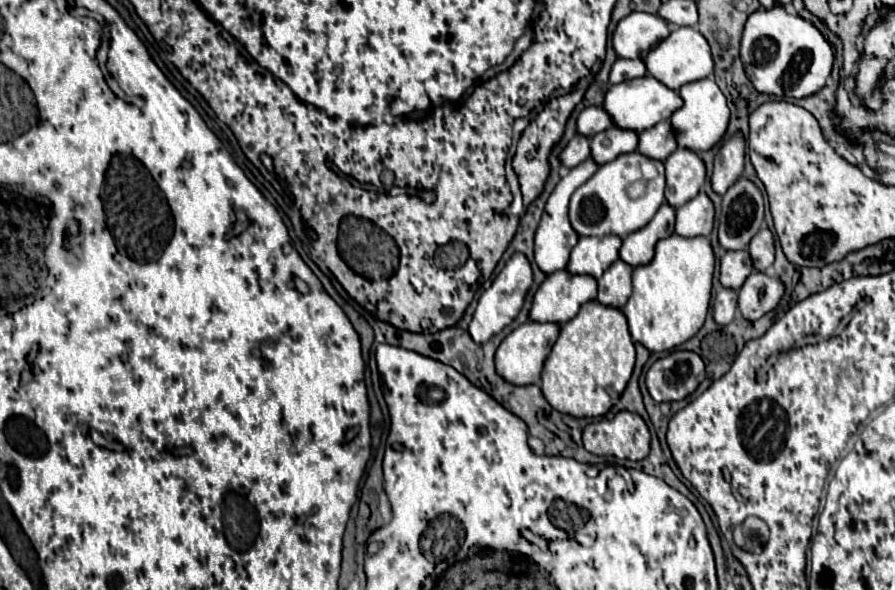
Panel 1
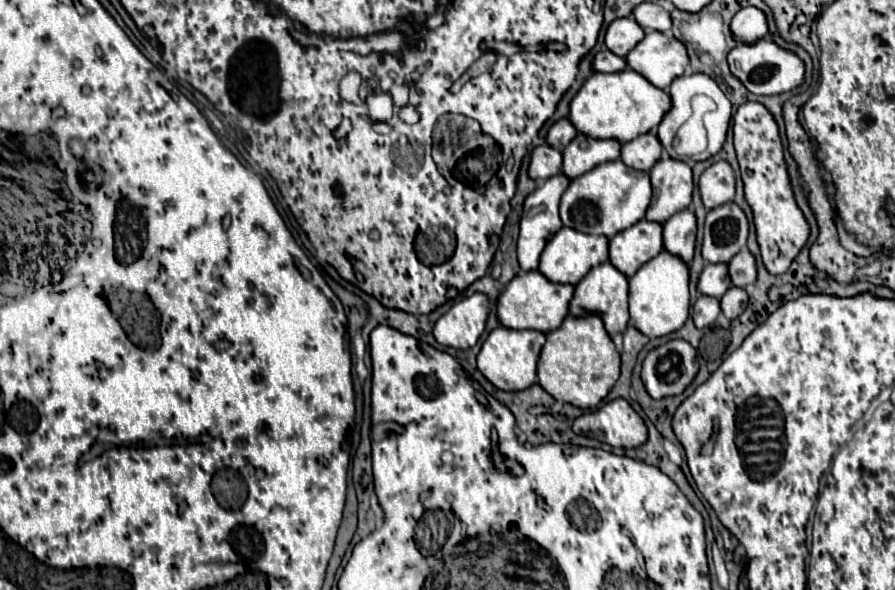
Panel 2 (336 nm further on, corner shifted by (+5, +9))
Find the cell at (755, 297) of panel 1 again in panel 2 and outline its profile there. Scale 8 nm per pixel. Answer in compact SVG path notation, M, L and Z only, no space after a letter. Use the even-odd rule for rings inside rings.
M731 287L723 297L721 297L721 311L725 313L727 319L739 317L749 303L749 295L741 287Z

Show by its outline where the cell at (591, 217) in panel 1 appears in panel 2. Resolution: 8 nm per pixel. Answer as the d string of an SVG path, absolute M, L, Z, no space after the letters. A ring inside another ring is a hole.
M621 159L607 161L593 167L589 173L573 179L561 197L559 213L565 227L581 233L615 237L619 231L631 227L645 217L645 209L651 201L651 179L647 171L627 167Z

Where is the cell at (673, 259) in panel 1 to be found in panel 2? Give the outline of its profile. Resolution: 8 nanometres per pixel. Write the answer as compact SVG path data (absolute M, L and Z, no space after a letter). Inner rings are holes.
M663 249L629 277L629 315L631 325L647 337L663 337L681 329L689 317L689 265Z

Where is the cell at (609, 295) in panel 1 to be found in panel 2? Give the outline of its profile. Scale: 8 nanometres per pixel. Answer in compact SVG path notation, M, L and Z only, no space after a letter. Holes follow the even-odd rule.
M609 261L593 267L577 285L575 295L569 305L569 313L583 315L583 313L595 313L603 319L607 333L613 337L615 333L623 333L629 323L629 311L627 311L627 277L617 271Z

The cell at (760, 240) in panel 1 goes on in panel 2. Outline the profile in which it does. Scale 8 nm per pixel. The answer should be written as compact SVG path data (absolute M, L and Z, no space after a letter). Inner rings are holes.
M747 247L741 249L741 253L737 253L737 257L733 257L733 261L729 261L729 277L735 287L747 287L747 285L755 283L755 279L757 279L755 257L751 255L751 251Z

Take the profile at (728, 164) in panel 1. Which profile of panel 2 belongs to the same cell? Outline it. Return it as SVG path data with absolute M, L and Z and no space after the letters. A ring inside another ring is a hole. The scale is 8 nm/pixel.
M717 161L699 177L699 191L705 209L719 207L735 195L735 173L727 161Z

